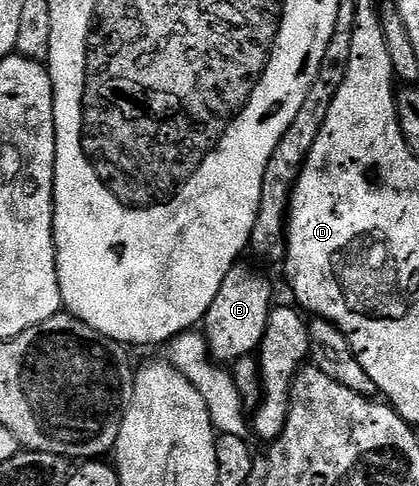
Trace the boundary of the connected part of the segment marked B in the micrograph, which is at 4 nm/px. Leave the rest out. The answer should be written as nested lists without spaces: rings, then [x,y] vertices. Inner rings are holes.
[[[244,264],[234,265],[224,276],[219,293],[206,312],[202,330],[210,355],[215,361],[228,364],[230,360],[255,353],[262,344],[264,330],[267,329],[272,301],[272,288],[269,282],[254,269]]]

